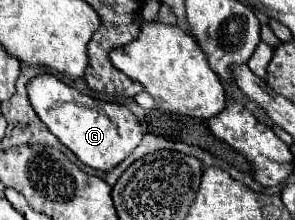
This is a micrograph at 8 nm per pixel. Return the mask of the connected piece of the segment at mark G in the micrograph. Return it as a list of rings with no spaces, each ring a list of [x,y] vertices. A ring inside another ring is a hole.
[[[42,73],[28,83],[28,97],[46,127],[88,167],[96,171],[110,171],[122,163],[142,141],[142,127],[134,115],[118,105],[108,101],[92,99],[68,85],[64,85],[54,75]]]

